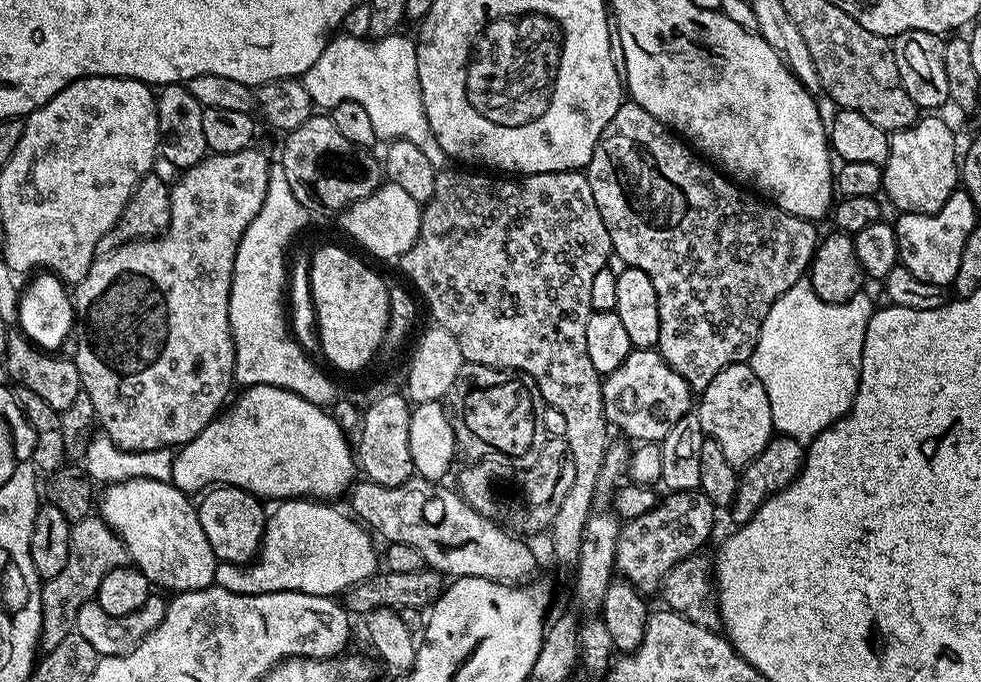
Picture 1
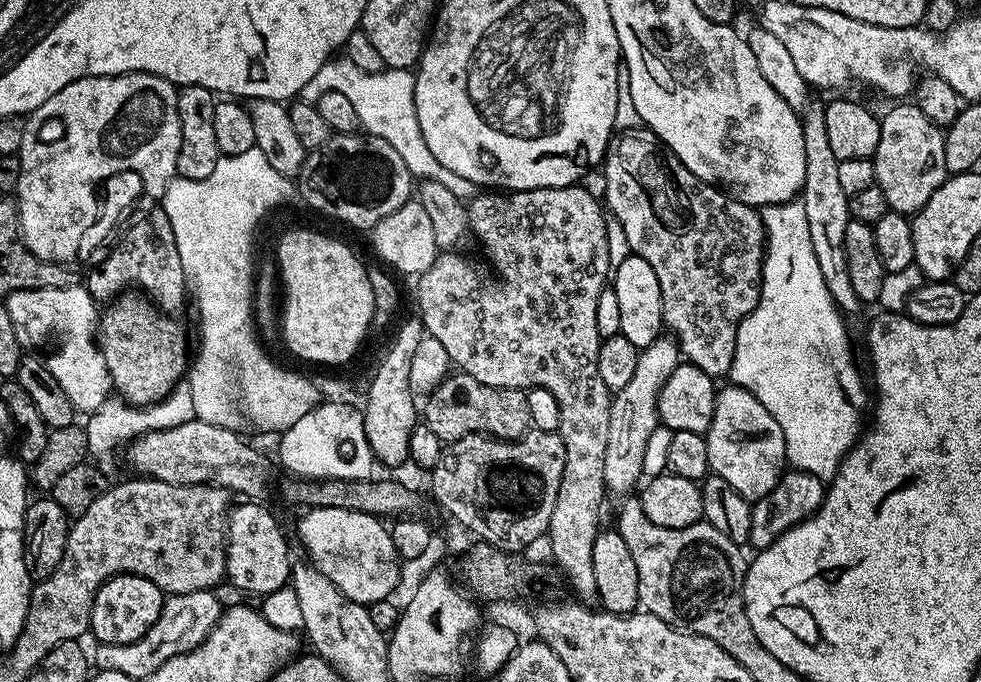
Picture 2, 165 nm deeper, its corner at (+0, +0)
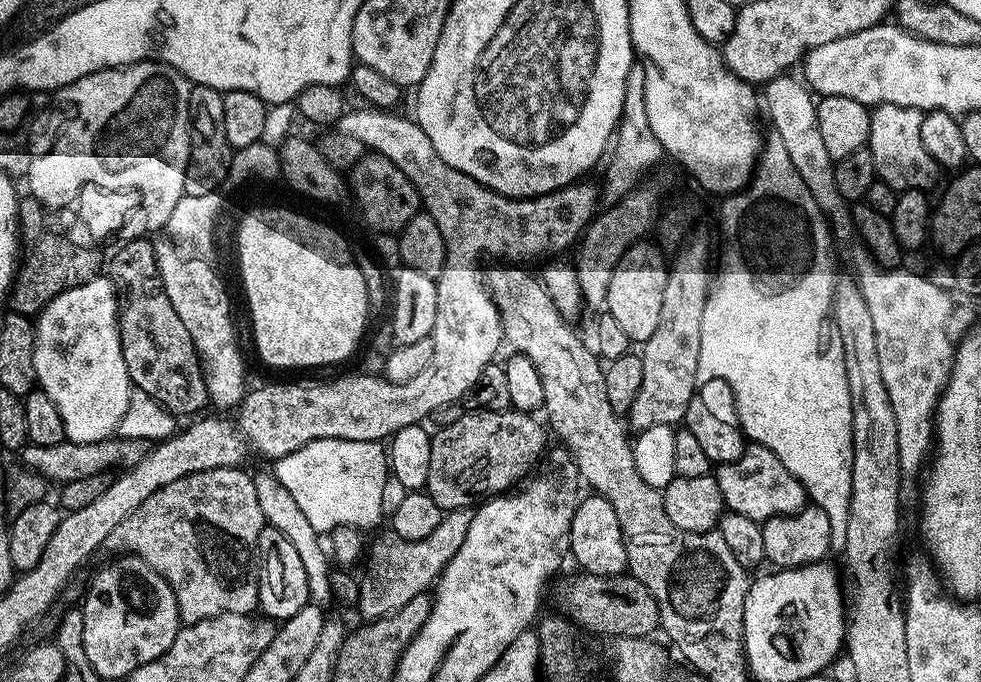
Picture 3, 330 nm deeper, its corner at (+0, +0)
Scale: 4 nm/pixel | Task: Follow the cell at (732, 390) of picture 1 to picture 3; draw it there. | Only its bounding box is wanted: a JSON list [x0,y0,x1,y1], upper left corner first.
[714,447,806,522]

